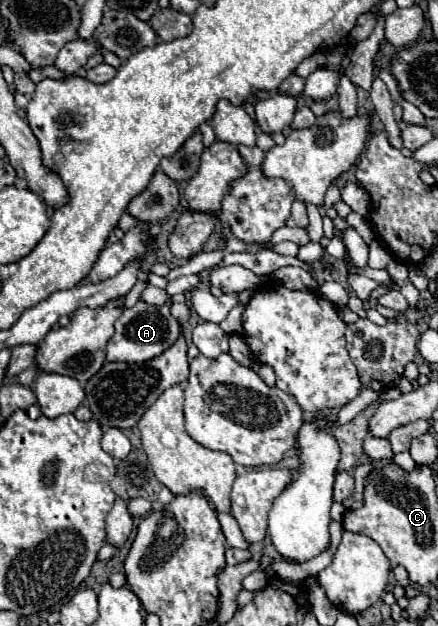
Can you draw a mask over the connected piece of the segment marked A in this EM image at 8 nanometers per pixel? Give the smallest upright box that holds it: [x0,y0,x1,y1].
[106,302,180,362]

